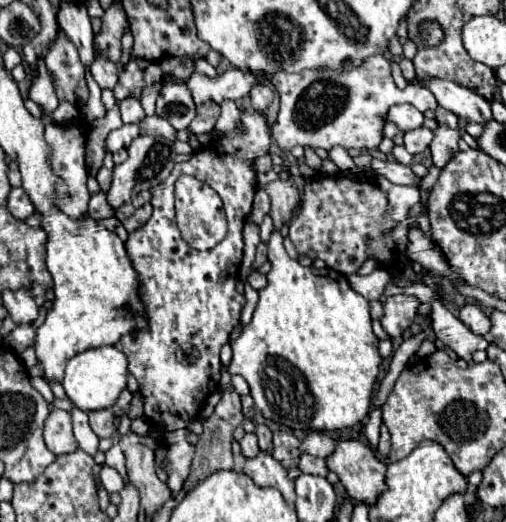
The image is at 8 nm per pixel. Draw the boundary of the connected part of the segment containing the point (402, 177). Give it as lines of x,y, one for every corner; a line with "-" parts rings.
372,159
370,169
372,169
372,173
376,173
376,175
384,175
390,183
398,183
398,185
414,185
414,187
420,185
420,179
412,173
412,169
406,167
406,165
396,163
396,161
382,163
382,161
378,161
378,159

